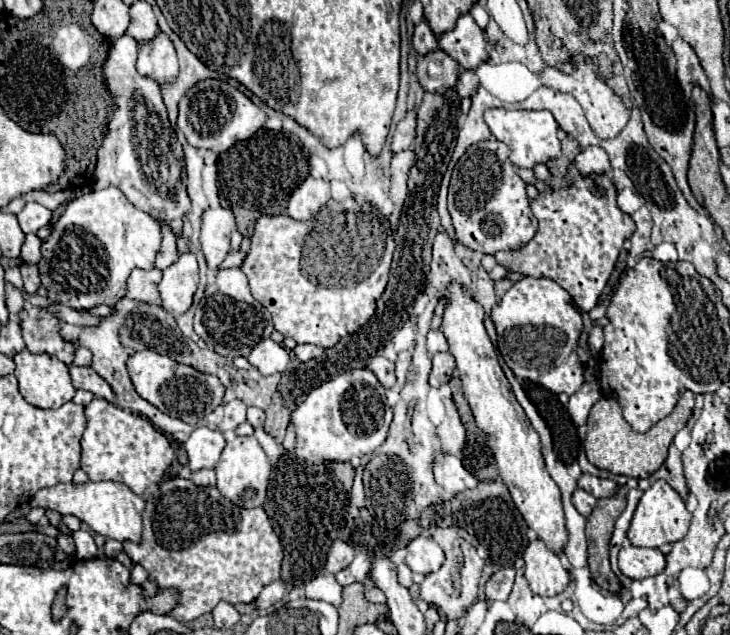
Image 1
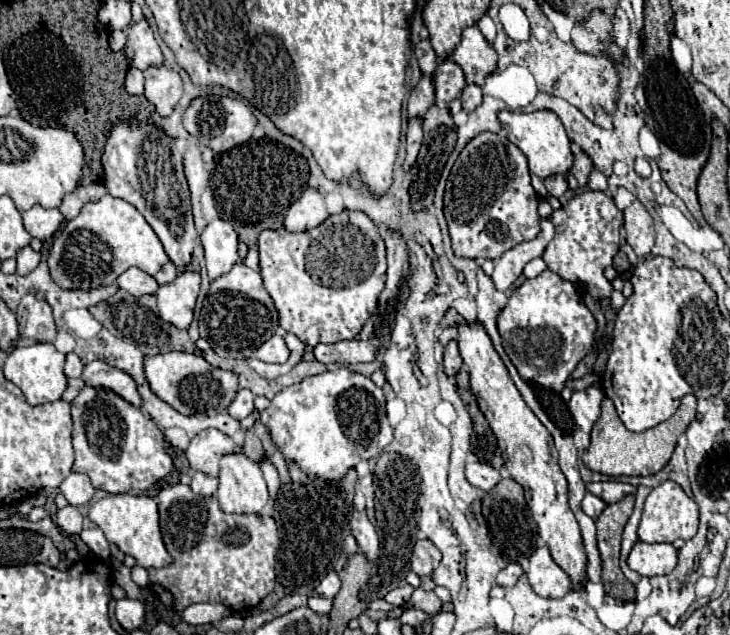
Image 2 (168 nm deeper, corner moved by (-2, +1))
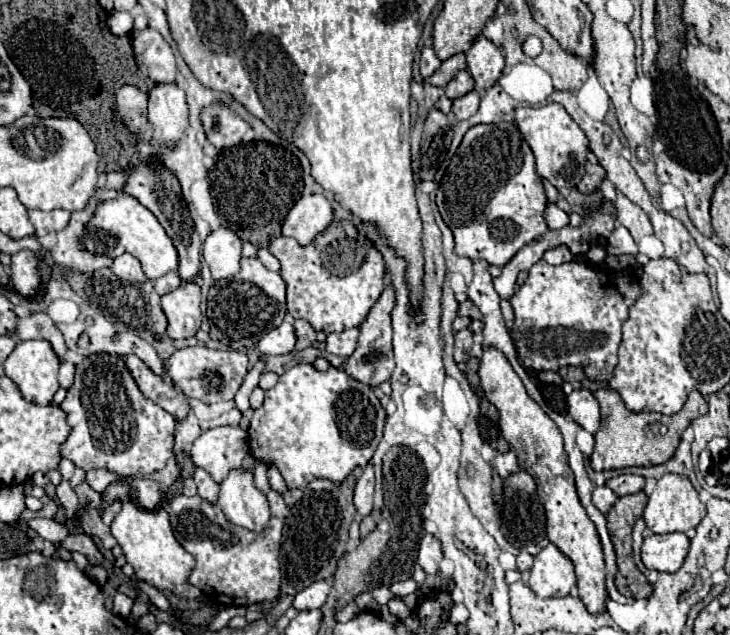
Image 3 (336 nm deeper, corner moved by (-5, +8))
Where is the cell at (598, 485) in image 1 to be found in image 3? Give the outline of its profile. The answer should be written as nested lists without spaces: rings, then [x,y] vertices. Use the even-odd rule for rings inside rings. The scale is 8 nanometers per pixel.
[[[621,474],[621,476],[615,476],[615,478],[607,480],[605,486],[609,486],[617,496],[627,496],[627,494],[635,494],[635,492],[643,490],[645,488],[645,478],[635,476],[635,474]]]

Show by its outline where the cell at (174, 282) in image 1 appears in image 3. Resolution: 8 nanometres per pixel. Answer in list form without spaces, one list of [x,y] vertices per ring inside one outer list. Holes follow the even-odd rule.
[[[183,280],[179,288],[161,296],[161,308],[169,320],[167,334],[171,338],[189,338],[201,326],[199,308],[201,288],[193,280]]]

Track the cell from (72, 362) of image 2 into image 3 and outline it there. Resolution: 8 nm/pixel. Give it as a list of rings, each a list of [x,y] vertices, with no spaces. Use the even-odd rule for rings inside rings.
[[[61,362],[61,368],[59,368],[59,384],[61,388],[69,388],[73,384],[73,376],[75,376],[75,366],[71,362]]]

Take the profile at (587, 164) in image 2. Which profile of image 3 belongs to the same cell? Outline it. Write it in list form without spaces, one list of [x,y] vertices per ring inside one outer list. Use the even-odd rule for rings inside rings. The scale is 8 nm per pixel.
[[[587,162],[587,164],[585,164],[585,176],[583,176],[583,180],[581,180],[581,190],[583,190],[583,194],[589,194],[589,192],[593,192],[595,188],[599,188],[603,178],[605,178],[605,170],[603,170],[599,164]]]

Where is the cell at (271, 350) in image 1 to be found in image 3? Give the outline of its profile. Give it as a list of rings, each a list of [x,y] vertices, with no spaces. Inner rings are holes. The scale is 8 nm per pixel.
[[[283,322],[279,328],[273,328],[269,334],[265,334],[259,344],[257,344],[259,352],[263,354],[289,354],[295,348],[295,330],[291,324]]]

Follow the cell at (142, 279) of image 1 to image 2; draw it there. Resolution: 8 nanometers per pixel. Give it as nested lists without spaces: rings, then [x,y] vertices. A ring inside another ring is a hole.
[[[130,267],[126,269],[118,279],[116,285],[128,293],[132,293],[134,297],[142,297],[142,295],[150,295],[158,289],[158,283],[154,277],[150,277],[148,273],[140,271],[138,267]]]

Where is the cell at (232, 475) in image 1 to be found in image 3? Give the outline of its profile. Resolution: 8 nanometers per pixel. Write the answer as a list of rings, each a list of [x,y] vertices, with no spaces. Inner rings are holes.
[[[245,468],[231,470],[221,482],[217,504],[227,520],[247,530],[259,532],[271,518],[267,496],[255,486],[253,472]]]

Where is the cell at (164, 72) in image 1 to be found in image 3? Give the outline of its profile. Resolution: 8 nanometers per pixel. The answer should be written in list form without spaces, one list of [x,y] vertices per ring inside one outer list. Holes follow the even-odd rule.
[[[175,82],[171,84],[157,84],[149,92],[149,106],[147,106],[149,122],[153,124],[153,142],[169,142],[175,144],[179,136],[183,136],[187,126],[187,104],[185,104],[185,90],[179,88]]]

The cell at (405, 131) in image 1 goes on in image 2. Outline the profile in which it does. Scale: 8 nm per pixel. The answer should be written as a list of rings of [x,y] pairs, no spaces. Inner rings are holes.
[[[424,75],[418,85],[412,89],[408,97],[408,117],[422,117],[428,107],[434,103],[434,87],[432,87],[432,77]]]

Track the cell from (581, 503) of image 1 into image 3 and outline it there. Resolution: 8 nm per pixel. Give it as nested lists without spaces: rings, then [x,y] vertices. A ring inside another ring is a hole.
[[[597,486],[595,490],[593,490],[593,504],[603,512],[603,514],[607,514],[609,510],[611,510],[611,506],[615,504],[615,500],[617,500],[617,496],[611,492],[611,488],[607,488],[607,486]]]

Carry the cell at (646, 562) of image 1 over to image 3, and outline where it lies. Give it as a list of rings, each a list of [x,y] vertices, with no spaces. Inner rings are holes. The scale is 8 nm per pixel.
[[[647,534],[641,546],[641,560],[649,570],[675,572],[689,550],[689,538],[685,534]]]

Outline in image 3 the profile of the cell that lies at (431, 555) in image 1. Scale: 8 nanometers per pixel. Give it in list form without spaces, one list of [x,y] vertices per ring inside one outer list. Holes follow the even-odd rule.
[[[425,534],[421,540],[421,548],[419,548],[419,566],[427,572],[427,574],[437,574],[439,572],[439,562],[441,562],[443,554],[441,554],[441,544],[433,534]]]

